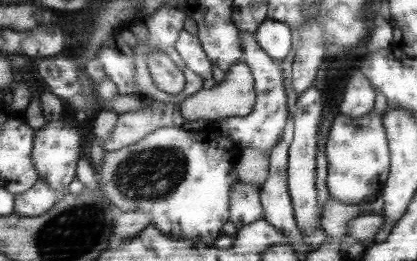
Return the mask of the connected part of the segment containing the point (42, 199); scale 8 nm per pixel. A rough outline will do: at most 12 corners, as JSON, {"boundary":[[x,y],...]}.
{"boundary":[[46,179],[16,195],[16,213],[35,217],[59,201]]}

